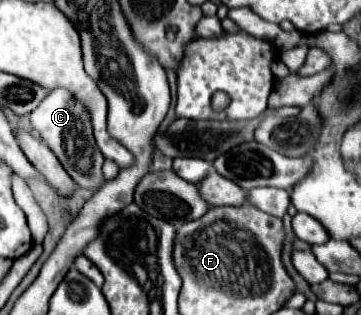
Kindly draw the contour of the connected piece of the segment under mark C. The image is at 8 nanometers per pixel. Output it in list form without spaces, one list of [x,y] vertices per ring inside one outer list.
[[[64,88],[52,90],[40,104],[28,114],[30,126],[40,132],[42,140],[48,144],[48,148],[56,154],[64,170],[72,176],[72,180],[86,190],[96,190],[104,184],[104,174],[102,174],[102,162],[104,156],[100,154],[94,136],[92,136],[92,124],[86,108],[72,98],[72,94]]]

